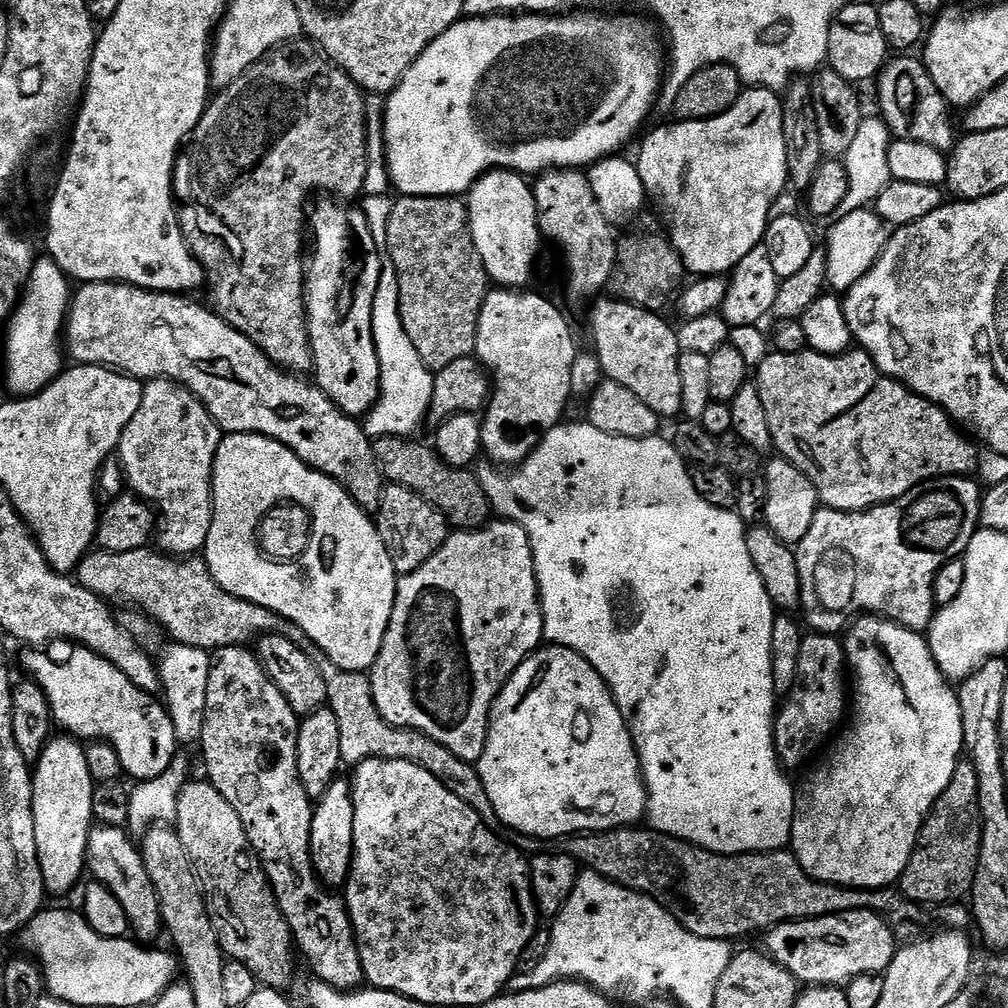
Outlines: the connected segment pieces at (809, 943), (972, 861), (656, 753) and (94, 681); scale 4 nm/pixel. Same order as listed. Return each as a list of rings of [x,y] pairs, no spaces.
[[[859,908],[858,910],[850,910],[849,912],[836,912],[832,916],[819,916],[813,920],[789,920],[787,924],[778,924],[767,929],[766,935],[763,937],[763,947],[768,955],[774,958],[774,962],[781,964],[786,970],[790,970],[790,974],[804,986],[846,986],[854,978],[858,978],[862,974],[882,974],[890,966],[890,962],[896,957],[896,949],[898,941],[896,941],[897,933],[885,917],[879,912],[872,912],[868,908]]]
[[[962,760],[954,770],[950,785],[920,827],[916,849],[898,881],[904,899],[921,906],[963,901],[972,891],[978,870],[983,825],[978,806],[977,771],[971,761]]]
[[[561,422],[545,432],[536,449],[511,470],[501,470],[491,462],[481,463],[478,468],[482,490],[486,490],[493,513],[520,524],[530,538],[536,581],[540,587],[540,608],[544,612],[544,640],[557,648],[569,648],[582,654],[582,658],[602,674],[616,699],[618,710],[622,710],[636,744],[636,753],[640,756],[640,769],[644,771],[644,784],[648,787],[646,820],[652,831],[721,854],[787,849],[792,843],[796,788],[784,777],[786,772],[776,755],[774,743],[778,697],[772,677],[770,630],[774,630],[774,618],[778,612],[770,602],[770,594],[766,594],[766,586],[762,586],[762,578],[758,578],[758,570],[754,570],[754,562],[750,562],[745,522],[735,511],[710,506],[710,502],[698,494],[689,465],[671,439],[660,440],[659,435],[641,440],[622,438],[606,434],[606,430],[598,430],[587,422],[568,423]]]
[[[71,640],[54,644],[56,660],[44,650],[28,650],[24,668],[50,702],[52,719],[67,735],[81,742],[103,742],[114,746],[121,769],[141,782],[158,778],[178,755],[174,722],[157,697],[145,692],[118,666],[89,648],[81,648]]]

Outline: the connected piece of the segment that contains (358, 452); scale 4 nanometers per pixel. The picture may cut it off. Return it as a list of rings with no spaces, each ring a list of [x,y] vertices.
[[[101,282],[99,284],[81,283],[77,288],[80,289],[77,292],[75,289],[74,295],[71,297],[66,321],[66,352],[69,357],[70,355],[73,356],[73,361],[76,364],[98,364],[109,370],[135,376],[141,382],[159,380],[161,378],[165,380],[179,380],[180,383],[188,385],[188,389],[208,407],[208,413],[215,418],[217,424],[220,425],[225,433],[257,432],[260,436],[269,436],[271,440],[277,440],[278,443],[285,444],[296,457],[302,462],[309,464],[314,470],[318,470],[322,474],[326,474],[338,481],[350,494],[350,498],[354,498],[354,502],[358,502],[358,506],[364,512],[374,514],[380,509],[380,499],[384,493],[386,481],[382,473],[380,473],[378,462],[374,458],[372,440],[368,433],[364,431],[363,423],[355,416],[347,416],[321,390],[319,384],[295,372],[285,372],[257,344],[252,342],[246,334],[242,334],[234,326],[227,324],[222,317],[217,316],[212,311],[211,307],[205,306],[203,303],[201,303],[202,305],[195,304],[194,301],[188,300],[192,298],[189,298],[187,295],[173,294],[170,292],[149,292],[147,288],[136,288],[132,284],[121,284],[119,282]]]

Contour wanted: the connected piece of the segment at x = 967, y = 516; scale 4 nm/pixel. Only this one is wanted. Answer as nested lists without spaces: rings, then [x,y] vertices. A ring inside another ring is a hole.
[[[938,476],[935,480],[925,480],[923,484],[914,486],[906,494],[902,494],[902,498],[892,500],[889,504],[876,504],[873,508],[867,508],[865,512],[839,512],[833,508],[817,507],[814,522],[810,522],[810,530],[806,530],[806,538],[802,538],[794,548],[796,561],[798,562],[798,578],[802,578],[799,611],[804,612],[805,617],[803,616],[803,619],[806,624],[806,619],[808,619],[809,629],[812,632],[840,634],[861,614],[871,614],[873,616],[883,616],[886,620],[895,620],[903,628],[909,628],[912,632],[927,633],[928,627],[932,624],[932,617],[938,611],[935,600],[936,575],[951,560],[958,560],[963,557],[965,550],[970,546],[970,538],[974,538],[974,534],[980,528],[982,488],[975,479],[973,480],[968,476]]]

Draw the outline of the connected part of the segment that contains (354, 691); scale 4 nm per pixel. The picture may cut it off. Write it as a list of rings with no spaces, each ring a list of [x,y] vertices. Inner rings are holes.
[[[349,672],[344,680],[329,678],[326,682],[328,695],[327,707],[334,710],[338,717],[338,730],[341,732],[342,761],[345,765],[355,766],[370,758],[383,760],[405,760],[420,764],[422,770],[430,770],[434,778],[438,778],[450,790],[450,794],[458,794],[466,806],[470,806],[482,818],[482,822],[489,826],[497,823],[496,811],[486,794],[486,786],[482,786],[479,771],[469,761],[458,758],[442,742],[434,742],[426,734],[413,728],[395,728],[386,722],[384,713],[376,704],[372,693],[372,681],[365,673]]]

